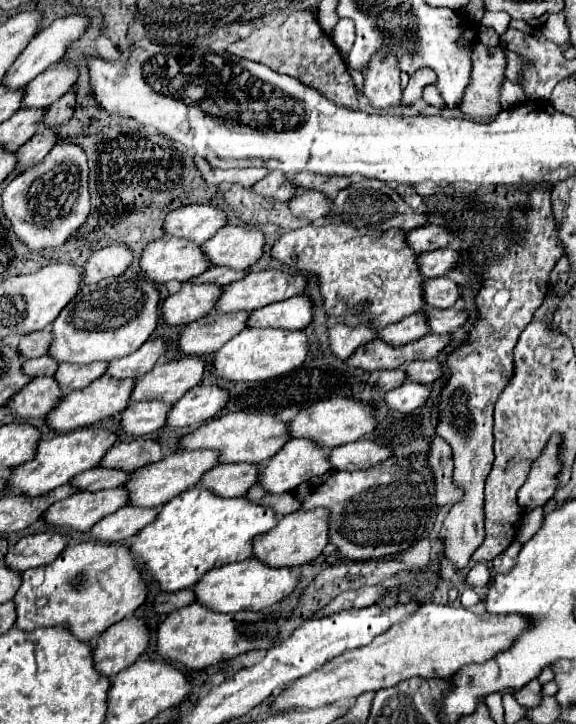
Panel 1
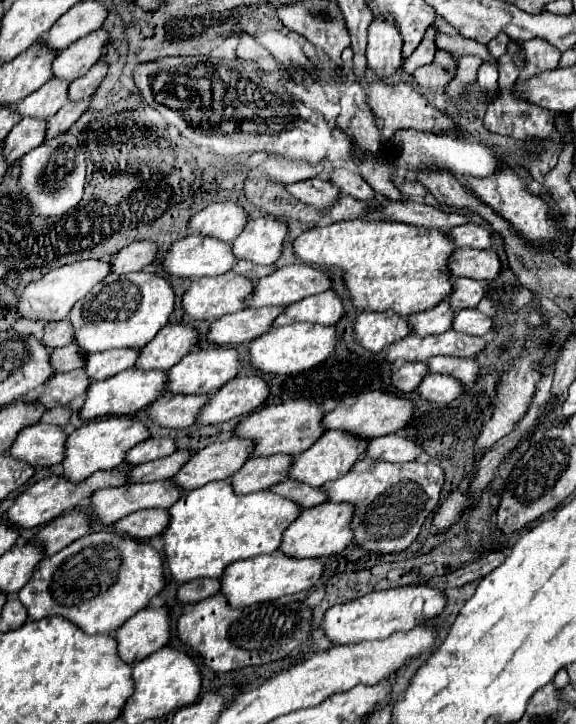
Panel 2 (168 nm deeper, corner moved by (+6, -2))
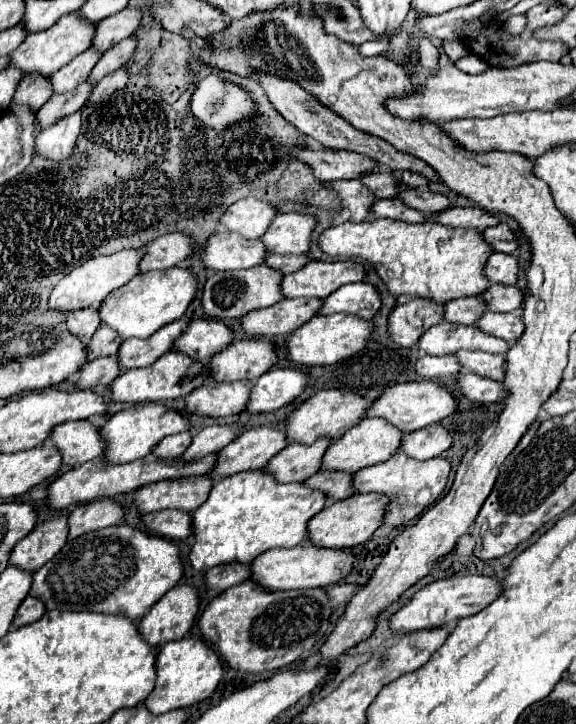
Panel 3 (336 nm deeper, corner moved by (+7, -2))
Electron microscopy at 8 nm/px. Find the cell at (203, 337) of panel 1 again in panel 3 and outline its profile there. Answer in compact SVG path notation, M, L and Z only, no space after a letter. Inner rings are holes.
M293 298L281 300L269 308L251 310L241 318L241 328L247 336L281 338L313 318L321 300L319 298Z

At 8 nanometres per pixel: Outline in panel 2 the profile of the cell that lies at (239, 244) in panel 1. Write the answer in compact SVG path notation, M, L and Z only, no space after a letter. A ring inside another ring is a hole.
M276 218L250 220L242 234L232 242L234 256L238 260L250 260L254 264L274 264L288 236L286 222Z

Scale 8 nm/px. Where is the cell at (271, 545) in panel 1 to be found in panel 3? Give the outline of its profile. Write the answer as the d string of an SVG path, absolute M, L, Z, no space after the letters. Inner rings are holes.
M353 494L345 500L337 500L325 506L309 520L307 542L319 548L339 548L339 550L341 548L347 550L357 544L363 544L381 526L385 504L387 504L387 496L383 494Z

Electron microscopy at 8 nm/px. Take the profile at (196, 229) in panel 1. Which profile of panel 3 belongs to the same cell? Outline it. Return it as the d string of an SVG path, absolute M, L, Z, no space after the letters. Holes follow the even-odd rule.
M245 198L231 204L219 222L229 230L239 232L241 236L255 240L261 234L265 234L265 228L273 220L273 216L275 208L269 202Z

